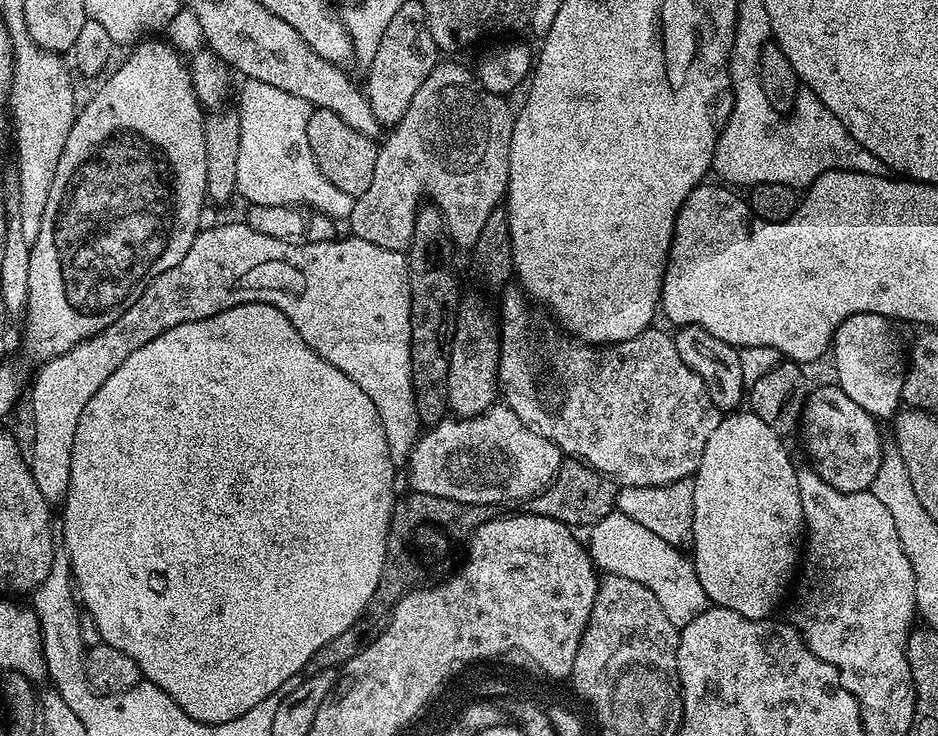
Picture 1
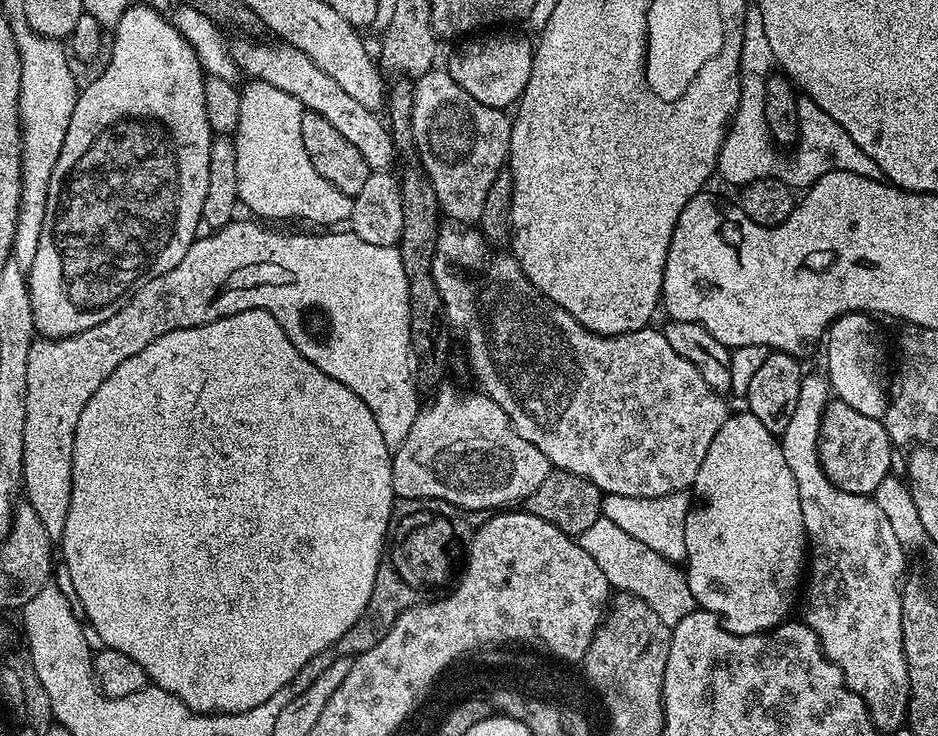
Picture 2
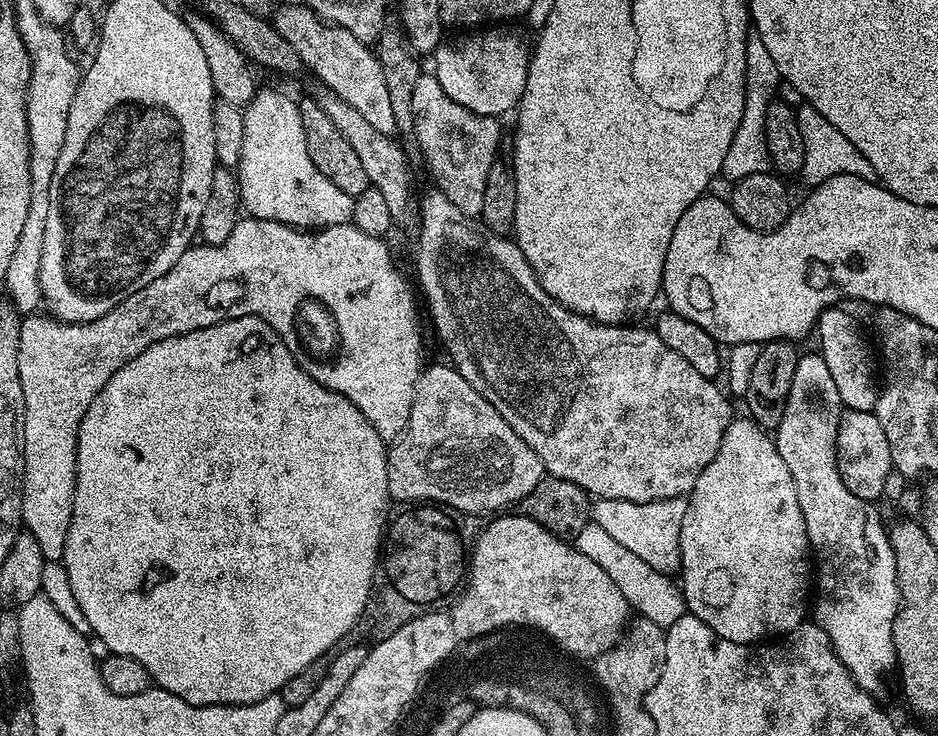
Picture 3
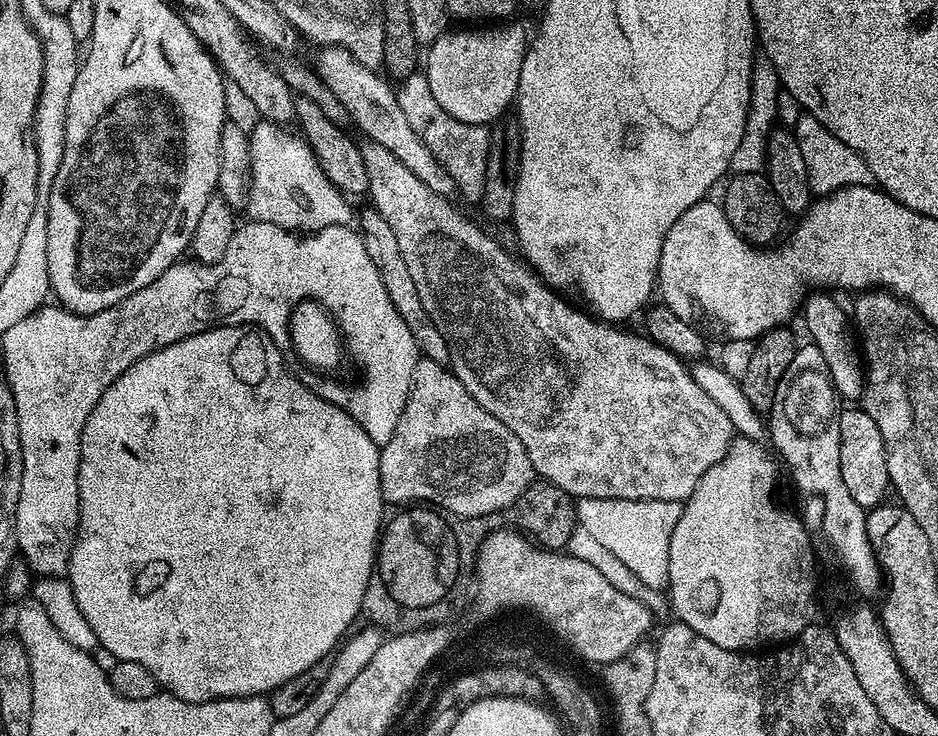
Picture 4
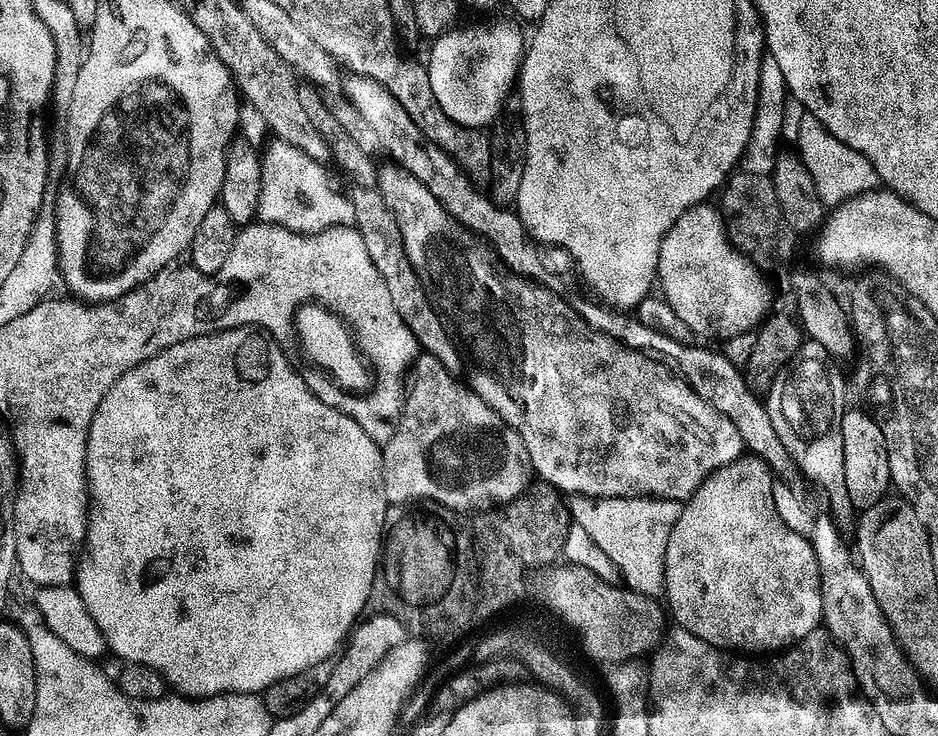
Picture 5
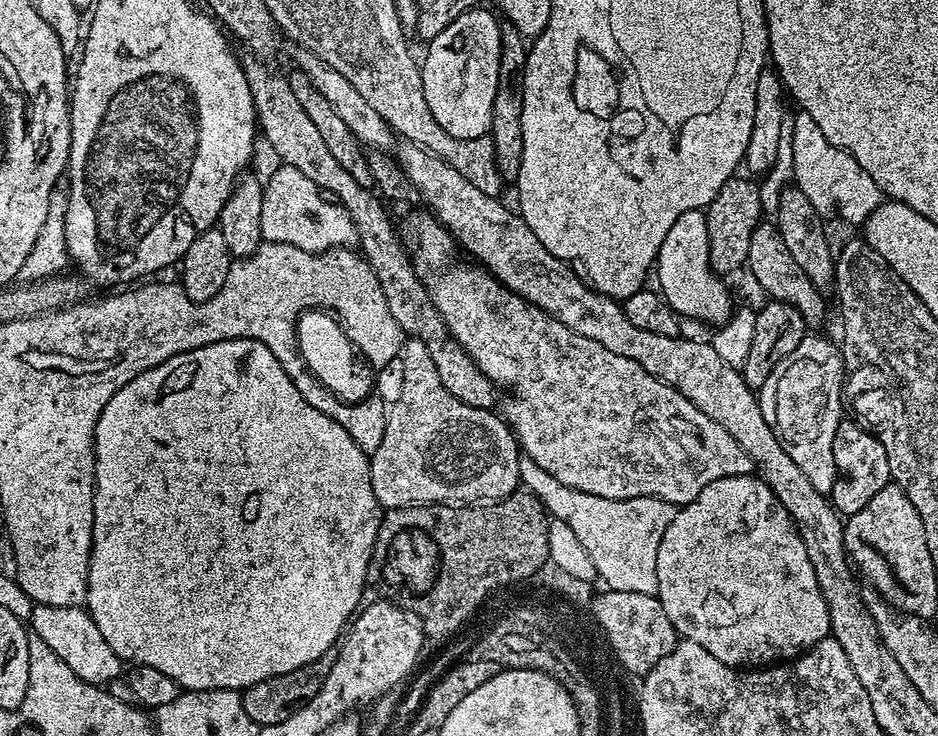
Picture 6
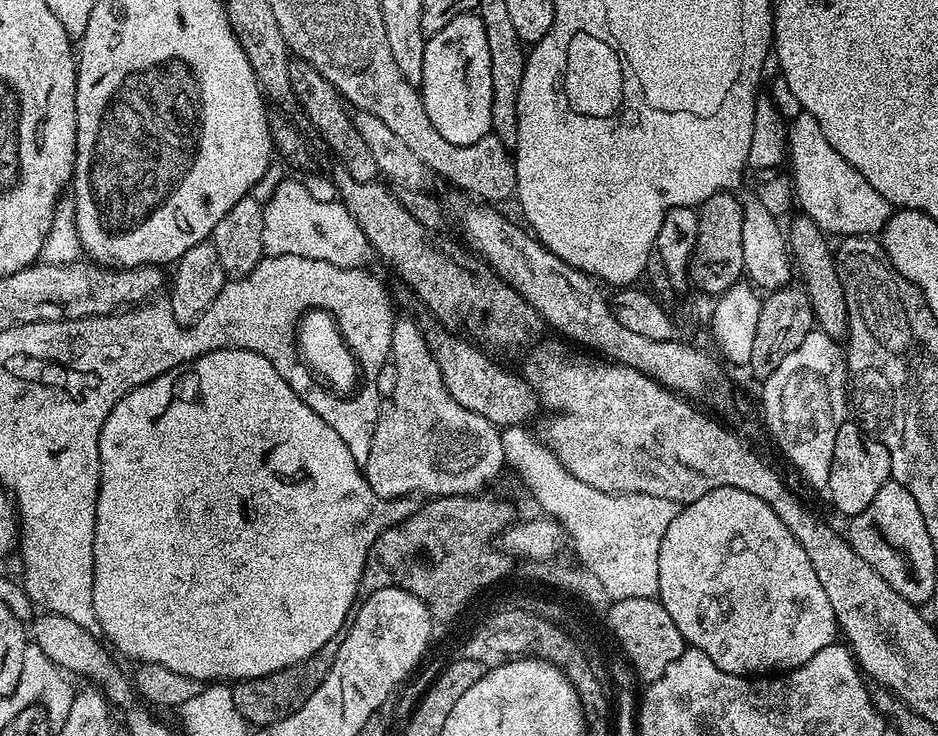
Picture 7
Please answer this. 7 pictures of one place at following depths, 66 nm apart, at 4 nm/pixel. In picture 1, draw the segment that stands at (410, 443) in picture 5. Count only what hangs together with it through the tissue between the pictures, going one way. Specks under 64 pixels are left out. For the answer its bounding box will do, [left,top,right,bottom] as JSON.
[406,402,562,506]

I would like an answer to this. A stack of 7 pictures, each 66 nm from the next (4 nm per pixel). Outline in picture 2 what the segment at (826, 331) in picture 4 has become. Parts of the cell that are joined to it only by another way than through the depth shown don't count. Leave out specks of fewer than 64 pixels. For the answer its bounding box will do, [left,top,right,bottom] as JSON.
[826,312,890,420]

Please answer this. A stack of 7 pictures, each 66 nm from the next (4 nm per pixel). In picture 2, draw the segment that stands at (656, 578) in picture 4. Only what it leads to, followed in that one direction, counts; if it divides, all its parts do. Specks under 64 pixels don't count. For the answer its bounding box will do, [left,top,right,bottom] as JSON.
[602,492,693,562]

